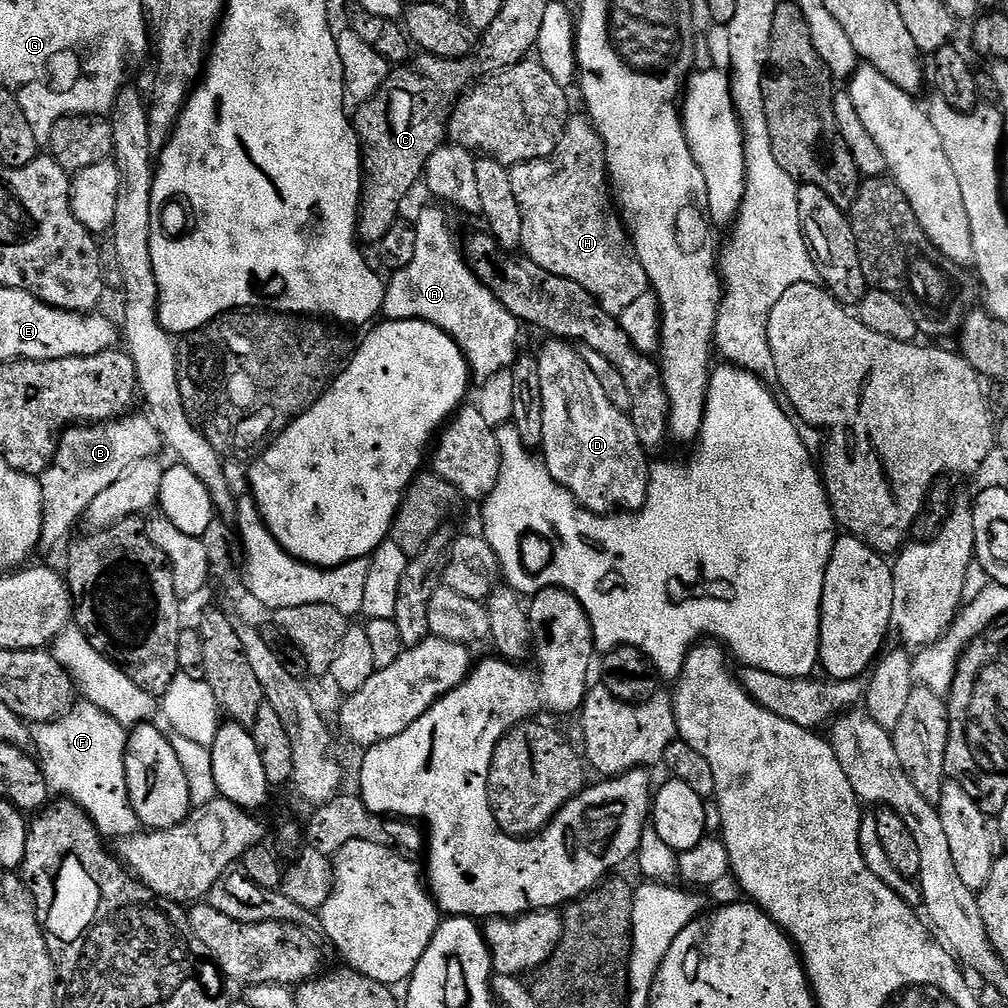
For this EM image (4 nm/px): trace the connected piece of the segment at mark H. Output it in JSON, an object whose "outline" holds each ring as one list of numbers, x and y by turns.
{"outline":[[588,122,573,123,566,136,570,143,556,156,556,164,547,165,545,160,531,161,534,171,524,172,524,180,520,180,519,202,526,221,526,245,528,244,526,255,538,267,570,278,586,286,586,290,596,291,603,297,601,304,605,310,619,314,634,302,645,299,644,268,636,265,636,256,630,256,632,248,627,248,628,240,624,240,619,225,616,225,616,216,612,216,612,208,605,208,606,198,602,195,601,158,598,147,601,137,597,129]]}

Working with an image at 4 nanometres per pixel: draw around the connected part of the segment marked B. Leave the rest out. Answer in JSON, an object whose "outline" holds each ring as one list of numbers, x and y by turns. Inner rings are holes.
{"outline":[[125,414,118,420,92,422,87,426,72,426,63,433,58,444,55,461,43,473,44,521,43,543,56,544,87,513,90,502,118,478,127,476,138,462,153,459,162,448,162,439,156,422,148,414,132,416]]}

